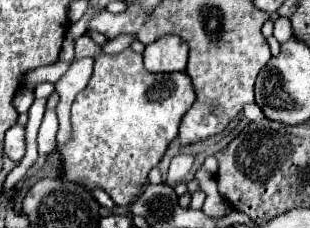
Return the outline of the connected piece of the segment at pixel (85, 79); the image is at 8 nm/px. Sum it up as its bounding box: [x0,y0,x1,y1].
[55,57,93,147]

